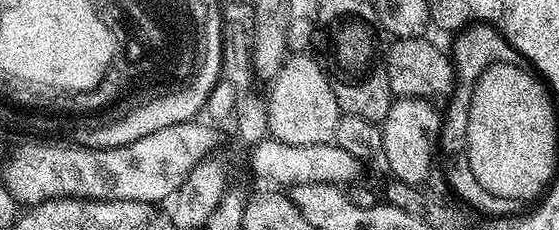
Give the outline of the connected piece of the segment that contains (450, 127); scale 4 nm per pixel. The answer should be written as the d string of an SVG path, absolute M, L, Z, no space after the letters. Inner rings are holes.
M472 21L467 26L457 31L452 40L450 56L455 71L455 83L451 98L447 100L443 108L440 120L441 136L460 135L466 137L470 133L470 101L474 101L474 85L478 85L478 77L490 69L495 63L513 63L519 67L527 68L529 61L525 55L520 55L518 49L514 49L509 43L503 30L499 26L488 21Z

